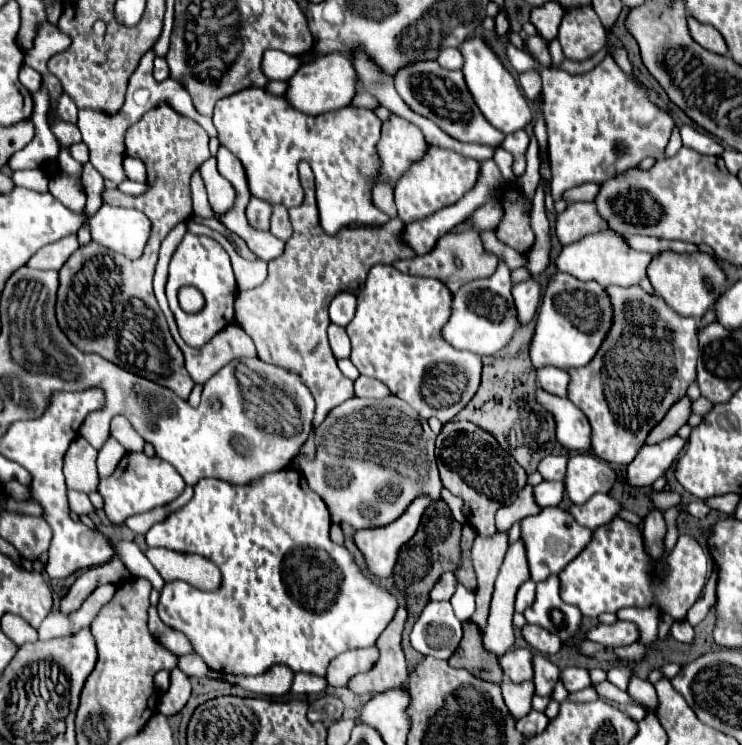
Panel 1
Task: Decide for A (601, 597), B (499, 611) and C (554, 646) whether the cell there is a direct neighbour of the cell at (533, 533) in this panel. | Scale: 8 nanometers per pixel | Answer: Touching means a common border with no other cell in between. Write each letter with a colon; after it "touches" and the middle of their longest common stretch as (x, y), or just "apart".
A: touches (577, 554)
B: touches (525, 558)
C: apart

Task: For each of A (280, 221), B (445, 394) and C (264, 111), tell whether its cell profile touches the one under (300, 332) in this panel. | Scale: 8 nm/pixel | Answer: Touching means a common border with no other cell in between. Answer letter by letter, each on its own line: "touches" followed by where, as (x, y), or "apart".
A: touches (291, 225)
B: touches (370, 269)
C: touches (317, 206)

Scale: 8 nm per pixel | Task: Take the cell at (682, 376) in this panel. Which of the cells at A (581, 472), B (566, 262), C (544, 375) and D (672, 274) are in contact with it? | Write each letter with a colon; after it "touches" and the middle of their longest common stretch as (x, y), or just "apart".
A: touches (602, 459)
B: touches (621, 286)
C: touches (568, 381)
D: touches (672, 308)

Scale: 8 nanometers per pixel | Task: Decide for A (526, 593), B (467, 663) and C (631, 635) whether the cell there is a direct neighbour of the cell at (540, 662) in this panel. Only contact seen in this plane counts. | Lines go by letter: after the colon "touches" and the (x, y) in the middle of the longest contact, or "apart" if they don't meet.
A: apart
B: apart
C: apart

